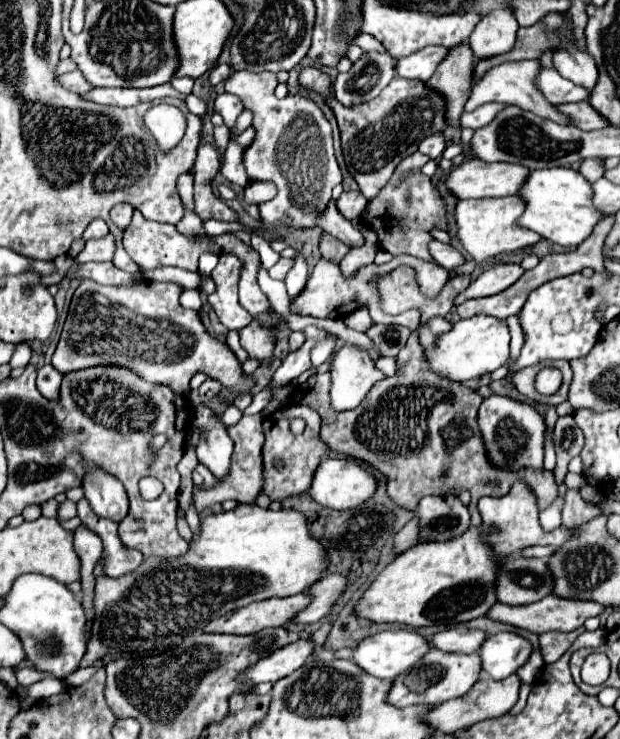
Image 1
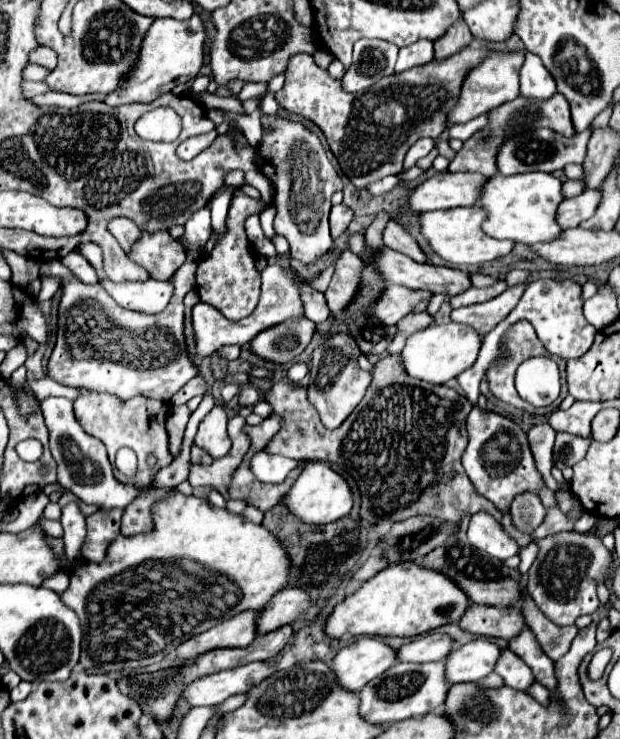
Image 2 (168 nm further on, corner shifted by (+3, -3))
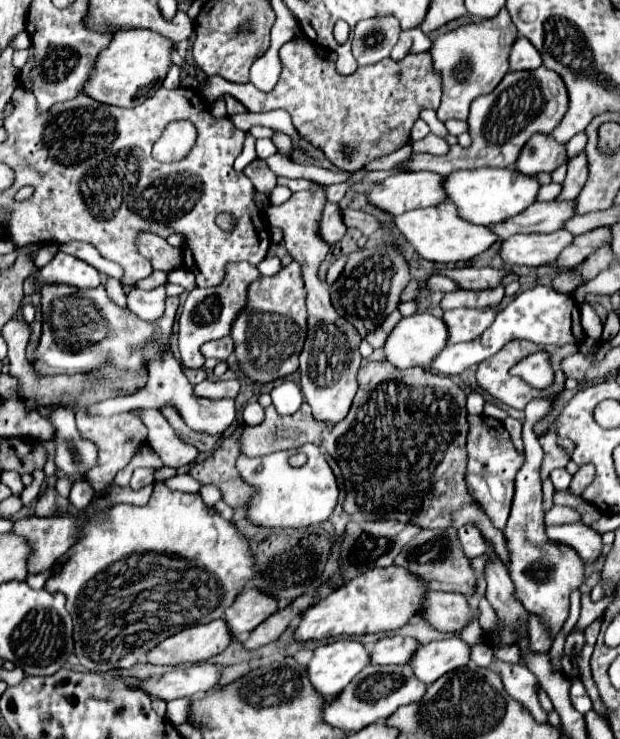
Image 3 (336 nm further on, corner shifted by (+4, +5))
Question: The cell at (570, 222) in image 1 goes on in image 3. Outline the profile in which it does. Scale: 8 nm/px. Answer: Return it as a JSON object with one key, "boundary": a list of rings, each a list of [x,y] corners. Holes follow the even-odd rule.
{"boundary":[[[515,168],[459,170],[457,174],[449,174],[445,178],[445,192],[449,200],[459,208],[459,216],[463,216],[467,222],[491,226],[527,210],[537,200],[539,180],[535,176],[519,174]]]}

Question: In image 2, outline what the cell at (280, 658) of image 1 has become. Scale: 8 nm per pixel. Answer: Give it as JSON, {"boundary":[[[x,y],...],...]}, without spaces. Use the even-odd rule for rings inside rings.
{"boundary":[[[252,662],[238,668],[220,670],[216,674],[194,680],[182,690],[182,698],[190,706],[216,706],[228,696],[248,692],[252,686],[268,678],[276,666],[268,662]]]}

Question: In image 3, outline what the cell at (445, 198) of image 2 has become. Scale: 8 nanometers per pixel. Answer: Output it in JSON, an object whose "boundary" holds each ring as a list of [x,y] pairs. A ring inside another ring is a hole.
{"boundary":[[[395,170],[385,182],[373,186],[369,202],[393,216],[447,202],[443,176],[427,170]]]}

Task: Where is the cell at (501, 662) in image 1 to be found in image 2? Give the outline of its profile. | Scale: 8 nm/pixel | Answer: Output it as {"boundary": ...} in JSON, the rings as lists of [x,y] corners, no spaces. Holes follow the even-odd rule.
{"boundary":[[[476,638],[448,654],[444,660],[448,684],[478,682],[494,670],[500,648],[488,638]]]}

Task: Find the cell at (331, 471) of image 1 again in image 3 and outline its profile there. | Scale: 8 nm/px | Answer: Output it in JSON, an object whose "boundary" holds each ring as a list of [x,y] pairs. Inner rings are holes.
{"boundary":[[[305,444],[297,450],[283,450],[255,458],[241,454],[237,458],[237,470],[245,478],[245,482],[255,486],[257,490],[249,502],[249,520],[257,522],[259,526],[305,528],[309,524],[325,522],[333,514],[339,500],[337,478],[315,444]],[[295,452],[307,454],[307,464],[293,468],[289,464],[289,456],[293,456]],[[259,466],[261,470],[257,470]]]}

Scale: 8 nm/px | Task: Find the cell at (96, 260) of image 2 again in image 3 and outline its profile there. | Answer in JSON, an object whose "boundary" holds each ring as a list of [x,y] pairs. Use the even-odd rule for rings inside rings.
{"boundary":[[[109,278],[109,280],[107,280],[107,284],[105,284],[105,290],[107,290],[109,298],[111,298],[115,304],[119,304],[119,306],[125,306],[125,292],[123,292],[123,288],[121,288],[119,280],[115,280],[115,278]]]}

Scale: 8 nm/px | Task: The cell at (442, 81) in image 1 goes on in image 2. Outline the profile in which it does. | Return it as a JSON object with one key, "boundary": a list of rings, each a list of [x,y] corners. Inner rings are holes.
{"boundary":[[[460,20],[460,22],[456,22],[456,26],[450,26],[444,32],[444,36],[434,40],[434,54],[436,54],[436,58],[452,56],[458,50],[462,50],[470,40],[472,40],[472,34],[470,34],[466,22]]]}

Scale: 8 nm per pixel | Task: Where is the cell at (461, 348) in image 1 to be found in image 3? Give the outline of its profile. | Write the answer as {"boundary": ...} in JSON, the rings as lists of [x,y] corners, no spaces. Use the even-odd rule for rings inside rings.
{"boundary":[[[421,312],[421,314],[413,314],[403,318],[395,330],[389,334],[383,352],[385,352],[385,360],[391,362],[397,368],[409,368],[409,366],[431,366],[433,360],[439,356],[439,350],[445,348],[449,340],[449,330],[447,324],[443,322],[443,318],[437,318],[429,312]]]}

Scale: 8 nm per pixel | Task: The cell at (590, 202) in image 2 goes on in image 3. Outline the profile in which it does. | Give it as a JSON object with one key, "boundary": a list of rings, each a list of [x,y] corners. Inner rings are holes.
{"boundary":[[[551,200],[551,202],[535,202],[535,206],[531,206],[529,210],[525,210],[523,214],[519,214],[519,218],[511,218],[511,222],[503,222],[503,226],[489,226],[491,230],[495,230],[495,234],[499,234],[501,240],[507,240],[513,234],[519,232],[555,232],[559,228],[565,226],[565,222],[569,218],[573,218],[575,212],[575,204],[577,200]]]}

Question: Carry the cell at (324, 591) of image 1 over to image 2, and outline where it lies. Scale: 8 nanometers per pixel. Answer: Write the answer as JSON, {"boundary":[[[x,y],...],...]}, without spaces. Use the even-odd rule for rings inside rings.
{"boundary":[[[286,588],[272,596],[272,602],[264,606],[256,616],[256,634],[268,634],[284,624],[292,624],[294,618],[310,606],[310,596],[306,590]]]}

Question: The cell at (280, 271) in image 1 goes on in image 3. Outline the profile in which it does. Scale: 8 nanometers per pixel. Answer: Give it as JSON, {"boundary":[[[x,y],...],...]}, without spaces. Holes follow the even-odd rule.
{"boundary":[[[239,262],[235,266],[227,266],[227,282],[223,282],[223,286],[197,288],[197,290],[189,292],[189,296],[183,304],[181,318],[179,318],[179,350],[181,350],[185,368],[201,368],[205,364],[205,358],[199,350],[201,344],[215,340],[215,338],[225,338],[231,334],[235,318],[247,306],[249,286],[259,278],[261,278],[261,274],[257,268],[247,266],[247,262]]]}

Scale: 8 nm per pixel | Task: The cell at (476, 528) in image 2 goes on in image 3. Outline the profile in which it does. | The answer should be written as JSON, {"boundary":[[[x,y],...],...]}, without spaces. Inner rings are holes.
{"boundary":[[[467,524],[467,526],[463,526],[461,530],[459,530],[459,540],[461,540],[461,544],[463,544],[463,550],[465,550],[465,554],[469,554],[469,558],[475,558],[475,556],[481,556],[481,554],[485,554],[485,550],[487,550],[487,540],[485,540],[485,536],[481,534],[481,530],[473,524]]]}

